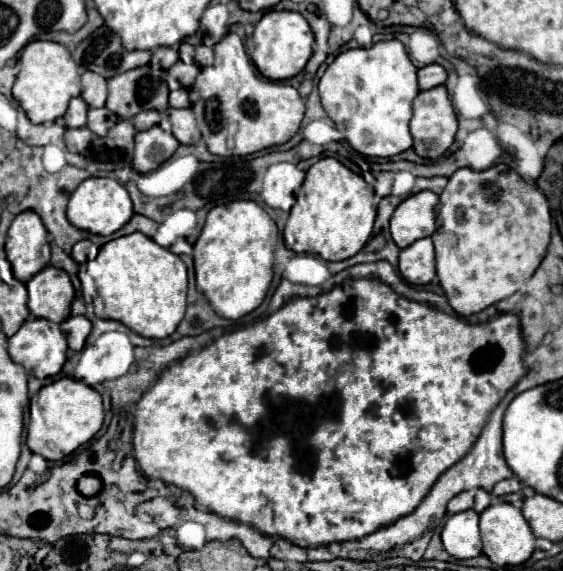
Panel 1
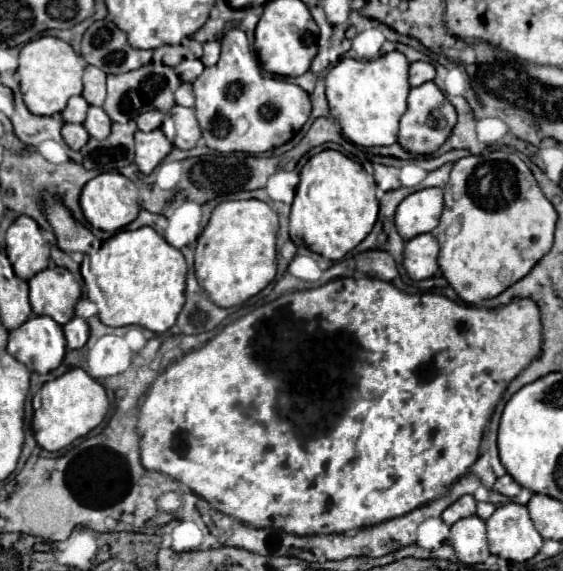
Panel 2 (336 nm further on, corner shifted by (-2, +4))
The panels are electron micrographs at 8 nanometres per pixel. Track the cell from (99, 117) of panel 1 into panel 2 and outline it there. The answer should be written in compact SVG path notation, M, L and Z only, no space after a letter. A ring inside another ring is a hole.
M90 107L88 115L86 115L86 121L84 121L84 127L90 133L90 137L106 139L110 135L112 121L110 121L110 117L106 115L106 111L102 107Z

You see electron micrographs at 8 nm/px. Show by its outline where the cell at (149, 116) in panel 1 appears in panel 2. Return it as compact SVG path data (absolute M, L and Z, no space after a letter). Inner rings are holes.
M146 111L146 113L142 113L136 119L136 123L138 123L140 131L152 131L152 129L158 129L162 125L162 119L164 119L162 113L158 113L158 111Z

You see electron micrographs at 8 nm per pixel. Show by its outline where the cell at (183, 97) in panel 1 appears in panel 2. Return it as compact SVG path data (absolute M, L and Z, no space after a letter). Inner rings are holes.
M182 83L176 91L176 103L184 105L184 107L194 107L194 91L192 91L192 83Z

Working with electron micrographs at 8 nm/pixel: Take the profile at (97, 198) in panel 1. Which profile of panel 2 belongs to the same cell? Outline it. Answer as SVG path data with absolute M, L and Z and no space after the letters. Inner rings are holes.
M116 171L100 173L100 175L96 175L94 179L90 179L84 185L82 195L80 195L80 207L82 207L82 213L84 213L86 221L92 227L102 229L102 231L116 233L116 231L120 231L122 227L126 227L128 223L132 223L138 217L138 211L140 211L140 205L138 205L138 189L122 173L116 173Z

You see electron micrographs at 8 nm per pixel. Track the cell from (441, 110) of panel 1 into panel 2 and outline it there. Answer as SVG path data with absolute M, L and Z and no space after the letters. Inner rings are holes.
M428 81L426 85L410 89L408 109L400 119L398 143L402 145L402 149L406 149L412 155L432 155L450 137L454 125L456 125L456 109L444 97L444 93L438 89L438 85L434 81Z

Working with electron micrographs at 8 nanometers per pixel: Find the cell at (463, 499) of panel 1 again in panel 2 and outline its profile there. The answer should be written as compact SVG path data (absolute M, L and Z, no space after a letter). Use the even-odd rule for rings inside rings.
M464 495L460 497L456 503L452 503L444 513L442 513L442 519L446 525L452 525L456 523L458 519L464 519L464 517L470 517L476 513L476 499L472 495Z

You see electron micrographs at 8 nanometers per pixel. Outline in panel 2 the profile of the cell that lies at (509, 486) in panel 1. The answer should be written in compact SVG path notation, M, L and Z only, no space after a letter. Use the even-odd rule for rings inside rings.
M504 475L504 477L500 477L496 483L494 483L494 491L498 491L498 493L502 493L502 495L506 495L506 497L516 497L518 493L520 493L520 485L510 477L510 475Z

